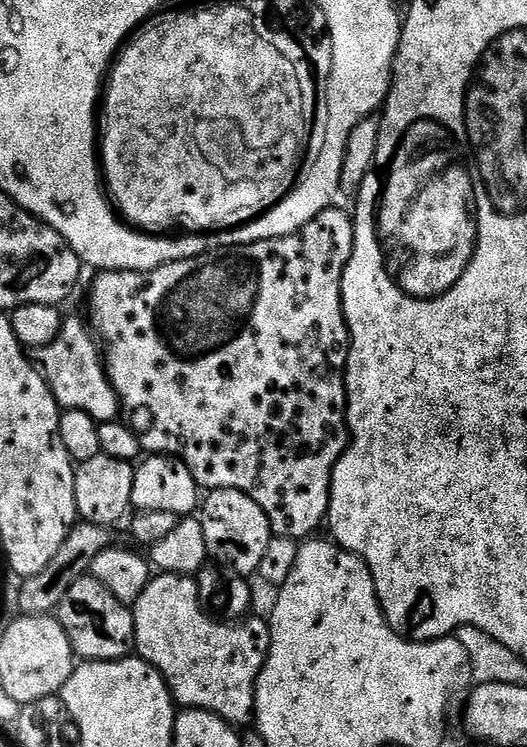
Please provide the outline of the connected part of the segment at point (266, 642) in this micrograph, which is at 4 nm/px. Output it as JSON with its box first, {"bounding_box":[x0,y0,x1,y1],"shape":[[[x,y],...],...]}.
{"bounding_box":[132,575,270,725],"shape":[[[153,575],[146,590],[132,608],[134,630],[136,631],[135,655],[154,666],[172,691],[173,701],[181,709],[200,708],[221,716],[228,724],[251,725],[256,711],[256,679],[270,650],[269,621],[244,618],[239,622],[221,622],[205,612],[200,605],[200,595],[195,579],[191,576]]]}

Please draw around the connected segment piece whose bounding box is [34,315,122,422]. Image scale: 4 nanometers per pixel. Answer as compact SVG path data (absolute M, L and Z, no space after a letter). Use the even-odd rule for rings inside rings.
M69 315L58 339L35 353L35 363L43 372L48 389L54 394L61 409L82 410L97 422L117 419L122 412L120 399L108 380L108 369L104 367L101 349L89 325L81 317L80 320Z

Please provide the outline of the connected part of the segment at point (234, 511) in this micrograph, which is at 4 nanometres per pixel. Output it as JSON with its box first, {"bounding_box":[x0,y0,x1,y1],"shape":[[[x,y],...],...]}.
{"bounding_box":[198,488,273,578],"shape":[[[233,488],[209,491],[199,505],[198,518],[202,522],[202,534],[206,534],[209,557],[219,567],[233,576],[245,578],[251,577],[251,572],[252,575],[259,573],[266,546],[270,546],[273,535],[266,514],[262,514],[262,506],[258,506],[254,498]]]}

